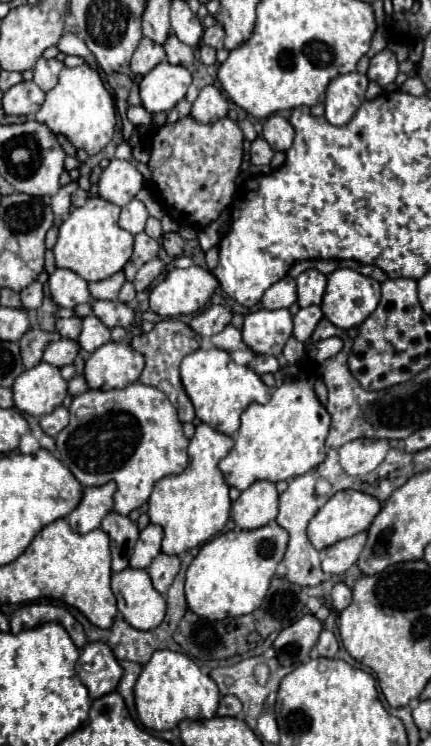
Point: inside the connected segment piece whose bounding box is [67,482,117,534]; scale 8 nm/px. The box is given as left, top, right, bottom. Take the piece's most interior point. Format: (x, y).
(97, 502)

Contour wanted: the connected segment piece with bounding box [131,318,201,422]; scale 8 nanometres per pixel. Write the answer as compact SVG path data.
M173 318L157 322L149 334L139 334L131 340L131 348L137 350L139 354L143 354L143 358L145 358L145 368L139 376L139 382L165 392L167 398L171 400L171 404L177 408L181 422L193 422L195 410L183 390L183 384L179 378L179 364L187 354L199 350L199 346L201 346L201 338L187 324L183 324L181 320L173 320Z

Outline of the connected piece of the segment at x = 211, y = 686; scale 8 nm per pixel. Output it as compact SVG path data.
M157 650L143 666L135 684L137 718L151 730L173 730L181 720L209 720L219 706L217 684L199 670L199 666L181 652Z

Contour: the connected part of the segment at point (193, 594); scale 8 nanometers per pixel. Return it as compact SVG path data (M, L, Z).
M271 522L257 530L231 530L205 542L187 568L185 598L189 610L207 620L251 614L259 608L269 590L275 568L287 550L287 540L287 532Z

